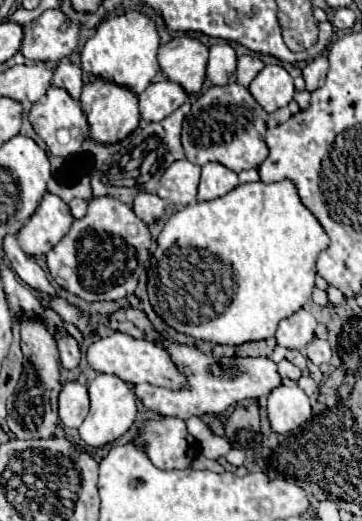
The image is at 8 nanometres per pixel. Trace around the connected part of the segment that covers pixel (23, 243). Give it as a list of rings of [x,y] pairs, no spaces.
[[[47,192],[37,212],[19,230],[19,246],[23,248],[23,252],[27,252],[27,256],[47,254],[69,232],[73,220],[75,218],[71,216],[67,202]]]

